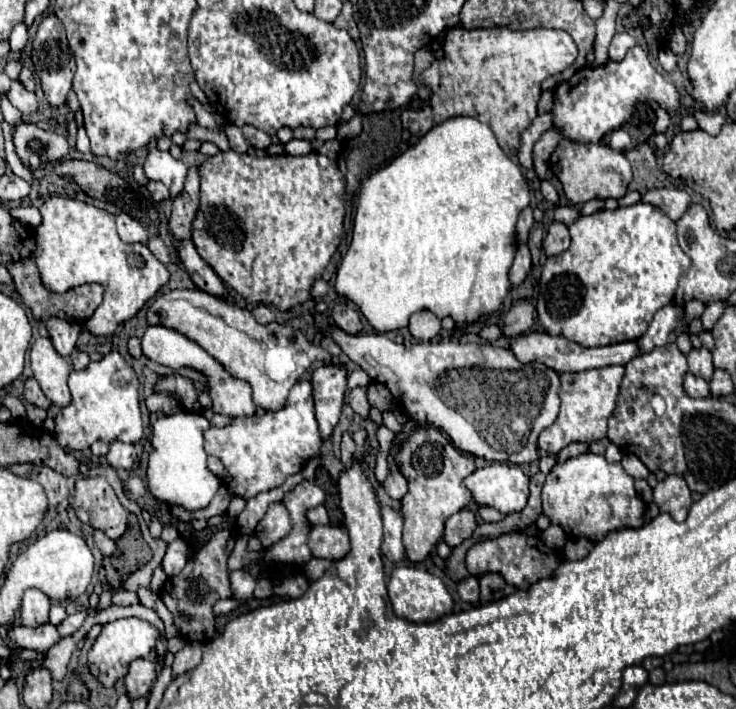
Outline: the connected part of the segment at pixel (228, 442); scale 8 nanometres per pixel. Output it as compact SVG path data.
M301 380L293 386L287 406L277 410L277 412L265 412L263 416L249 416L249 418L237 418L233 424L225 426L225 428L215 428L211 426L205 432L205 452L211 456L217 456L227 472L229 472L229 480L225 482L233 494L243 496L243 498L253 498L259 492L271 490L275 486L281 486L285 482L287 476L299 472L321 448L321 434L317 430L317 418L313 414L313 388L309 380Z

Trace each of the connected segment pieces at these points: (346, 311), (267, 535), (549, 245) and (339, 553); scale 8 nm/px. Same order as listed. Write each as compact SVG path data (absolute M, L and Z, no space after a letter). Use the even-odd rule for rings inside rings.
M337 304L333 308L333 320L335 320L335 326L341 328L343 332L347 334L359 334L363 330L363 324L361 324L361 318L359 318L359 312L351 306L345 306L345 304Z
M275 502L269 506L263 520L257 524L255 536L261 540L263 548L271 548L275 542L285 538L289 534L289 530L291 530L289 512L285 510L285 506L281 502Z
M553 222L543 240L543 250L547 256L557 256L569 248L569 230L561 222Z
M313 526L309 534L311 554L325 560L339 560L349 552L349 536L339 526Z

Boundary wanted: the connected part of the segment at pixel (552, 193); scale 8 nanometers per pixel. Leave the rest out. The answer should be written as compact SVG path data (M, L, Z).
M543 180L541 182L541 192L547 201L555 206L559 205L558 193L548 180Z

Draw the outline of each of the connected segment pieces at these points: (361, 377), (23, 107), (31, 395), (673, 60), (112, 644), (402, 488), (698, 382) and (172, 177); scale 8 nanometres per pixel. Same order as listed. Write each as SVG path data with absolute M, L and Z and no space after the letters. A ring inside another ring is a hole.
M357 368L349 374L349 388L355 388L355 386L369 386L371 384L371 378L369 374L365 374L365 370Z
M13 80L13 86L11 86L7 98L9 98L9 102L11 102L17 110L21 110L23 114L33 114L33 112L37 112L37 106L39 106L39 104L37 104L35 94L29 92L29 90L25 90L25 86L21 86L21 82L17 82L17 80Z
M27 378L23 398L25 398L29 404L35 404L35 406L45 408L45 410L51 406L51 402L45 398L45 394L41 392L41 388L39 388L39 384L37 384L37 380L35 380L35 378Z
M659 50L659 66L665 70L665 72L671 72L675 66L677 66L677 56L671 52L671 50Z
M123 618L123 620L105 624L101 634L93 642L91 650L87 652L87 662L89 662L91 674L99 680L99 684L103 684L105 688L111 688L119 678L123 678L127 674L127 668L135 658L147 658L151 654L157 638L159 638L157 628L141 618Z
M399 470L389 472L389 476L387 476L385 482L383 482L383 488L387 490L387 494L389 494L391 498L401 500L401 498L407 494L407 480L405 480L405 476L403 476Z
M687 372L683 378L683 390L691 398L707 398L709 396L709 384L703 378L693 376L691 372Z
M153 148L147 154L143 168L145 168L145 176L149 180L159 180L169 188L171 198L181 194L185 178L187 178L187 166L181 160L173 158L169 152Z

